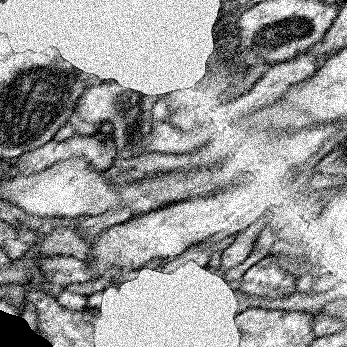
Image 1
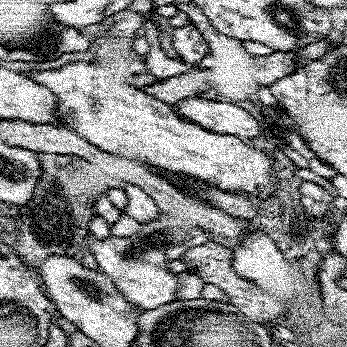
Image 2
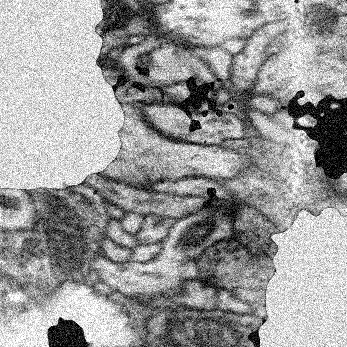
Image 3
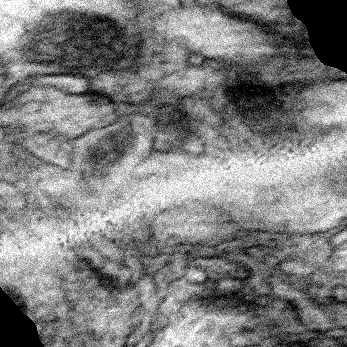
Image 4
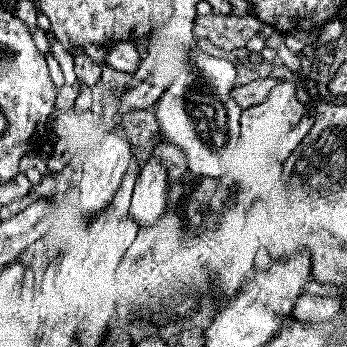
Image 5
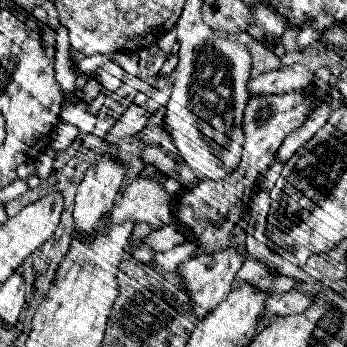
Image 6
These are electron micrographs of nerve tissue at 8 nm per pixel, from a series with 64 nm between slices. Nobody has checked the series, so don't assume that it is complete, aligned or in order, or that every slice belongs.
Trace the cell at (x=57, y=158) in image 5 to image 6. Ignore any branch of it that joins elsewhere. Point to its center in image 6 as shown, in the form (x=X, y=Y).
(x=65, y=156)

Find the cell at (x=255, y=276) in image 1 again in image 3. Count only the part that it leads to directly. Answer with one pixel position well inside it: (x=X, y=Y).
(x=163, y=58)

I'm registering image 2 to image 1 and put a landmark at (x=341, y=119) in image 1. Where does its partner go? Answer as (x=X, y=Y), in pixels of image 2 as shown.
(x=41, y=79)

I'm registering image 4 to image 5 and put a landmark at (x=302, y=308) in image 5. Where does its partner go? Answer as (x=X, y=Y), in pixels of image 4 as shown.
(x=209, y=5)

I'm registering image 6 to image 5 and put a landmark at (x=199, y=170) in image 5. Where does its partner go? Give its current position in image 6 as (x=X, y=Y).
(x=206, y=178)

